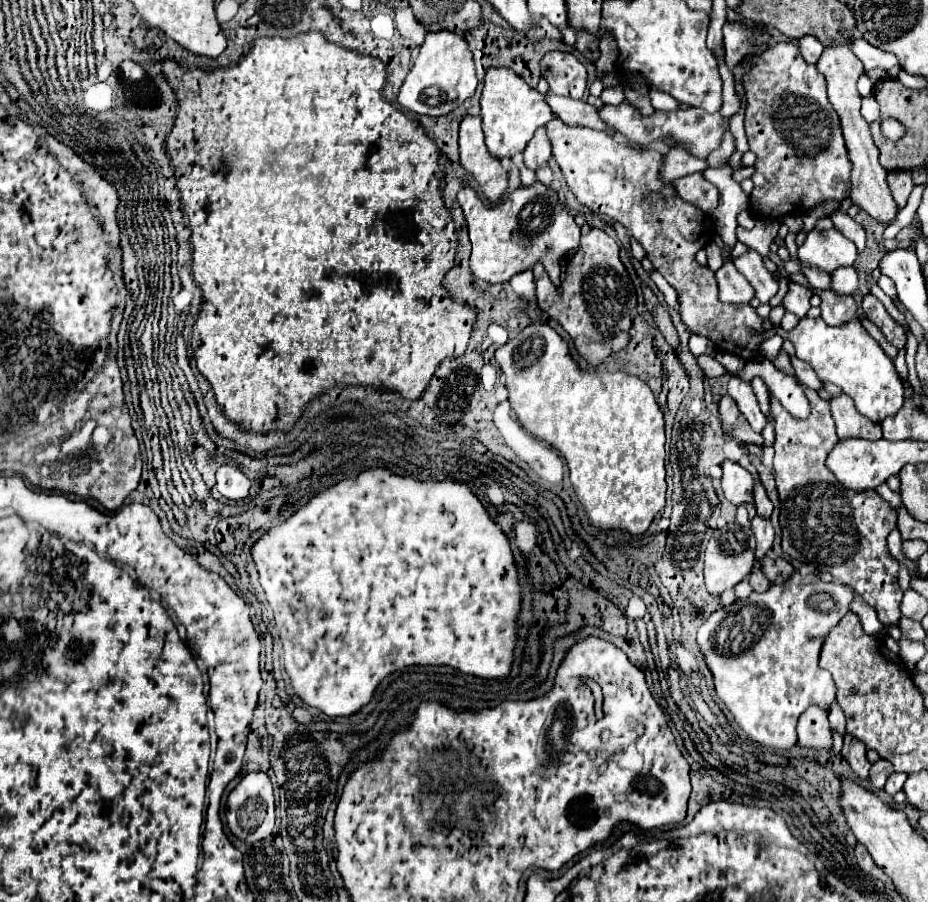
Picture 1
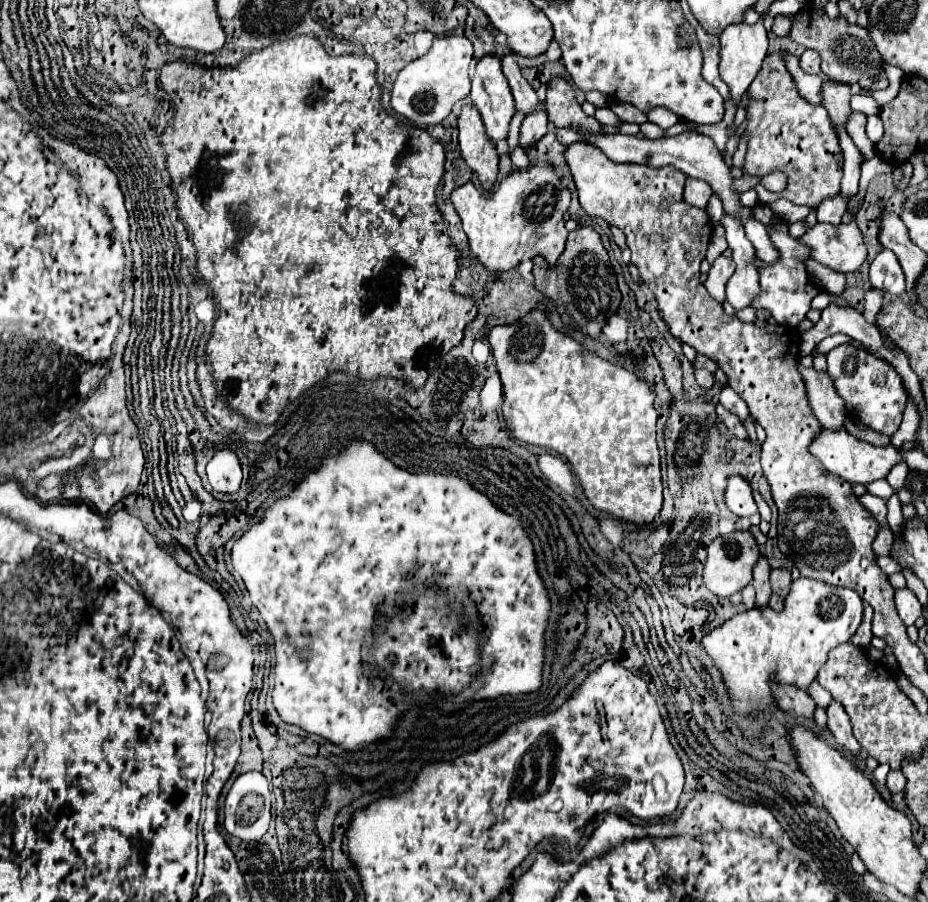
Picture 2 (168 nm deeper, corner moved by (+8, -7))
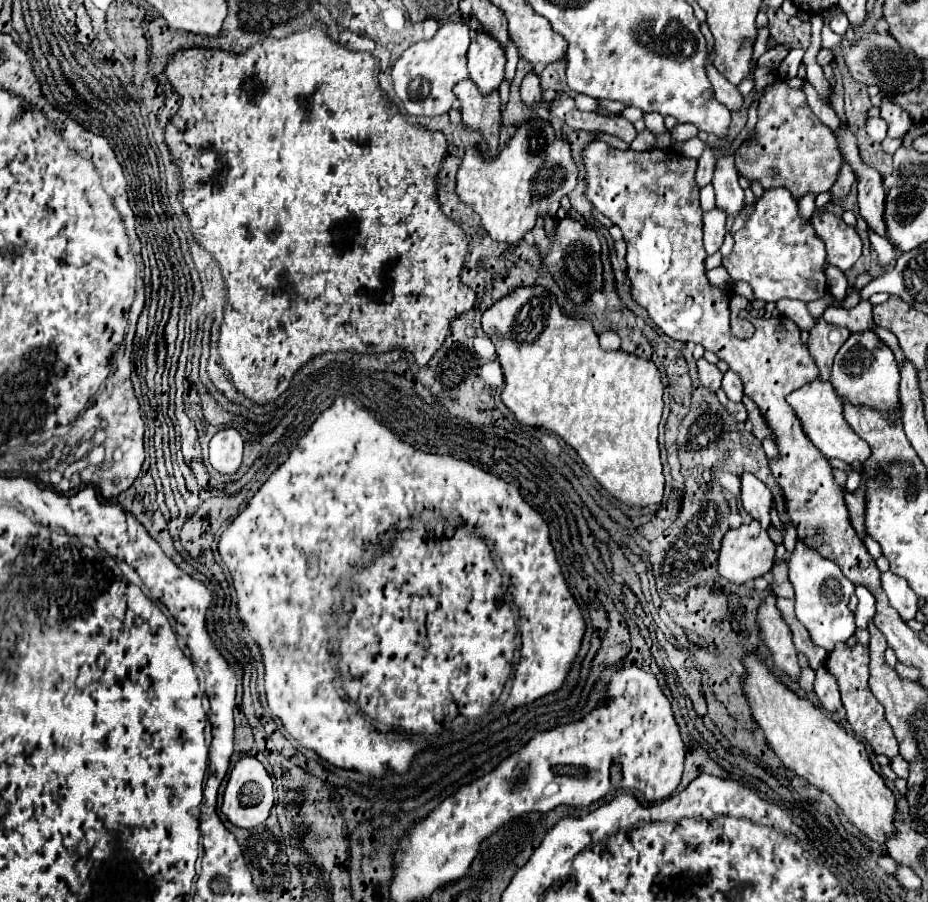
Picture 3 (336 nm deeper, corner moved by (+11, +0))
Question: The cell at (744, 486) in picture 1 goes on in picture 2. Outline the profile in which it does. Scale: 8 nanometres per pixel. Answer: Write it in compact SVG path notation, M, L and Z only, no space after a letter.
M738 475L728 477L724 503L734 515L746 517L752 525L760 523L760 513L758 513L758 507L756 507L754 497L752 497L752 489L750 489L746 479L742 479Z

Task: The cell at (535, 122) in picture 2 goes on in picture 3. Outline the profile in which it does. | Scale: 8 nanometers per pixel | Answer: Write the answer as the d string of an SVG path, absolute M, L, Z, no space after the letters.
M535 72L525 74L521 82L521 98L527 104L527 108L535 108L537 102L541 100L541 86L539 86L539 76Z

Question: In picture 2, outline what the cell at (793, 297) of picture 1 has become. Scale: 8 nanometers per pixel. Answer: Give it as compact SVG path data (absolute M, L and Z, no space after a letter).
M782 223L778 229L770 229L770 239L774 241L776 249L780 251L780 261L774 265L766 265L762 261L756 259L758 271L760 271L760 285L762 285L762 293L758 297L758 301L754 301L752 307L756 309L768 309L772 313L772 317L776 319L778 325L782 327L796 327L808 313L810 309L810 301L818 295L818 287L810 281L802 261L808 257L806 249L802 249L802 245L798 245L798 239L792 239L788 235L788 225Z

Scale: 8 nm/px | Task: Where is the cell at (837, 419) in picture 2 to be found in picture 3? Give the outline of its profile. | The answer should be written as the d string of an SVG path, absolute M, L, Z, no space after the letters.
M817 318L815 326L811 328L809 350L811 350L811 356L815 358L815 362L819 366L823 380L829 380L831 362L833 362L837 350L843 346L843 342L849 336L851 336L851 332L847 328L827 324L823 318Z

